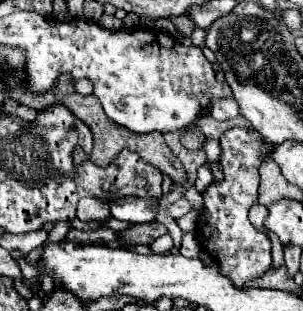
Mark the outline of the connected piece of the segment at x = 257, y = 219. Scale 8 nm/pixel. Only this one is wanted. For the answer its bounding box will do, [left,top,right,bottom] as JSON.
[249,204,267,232]

